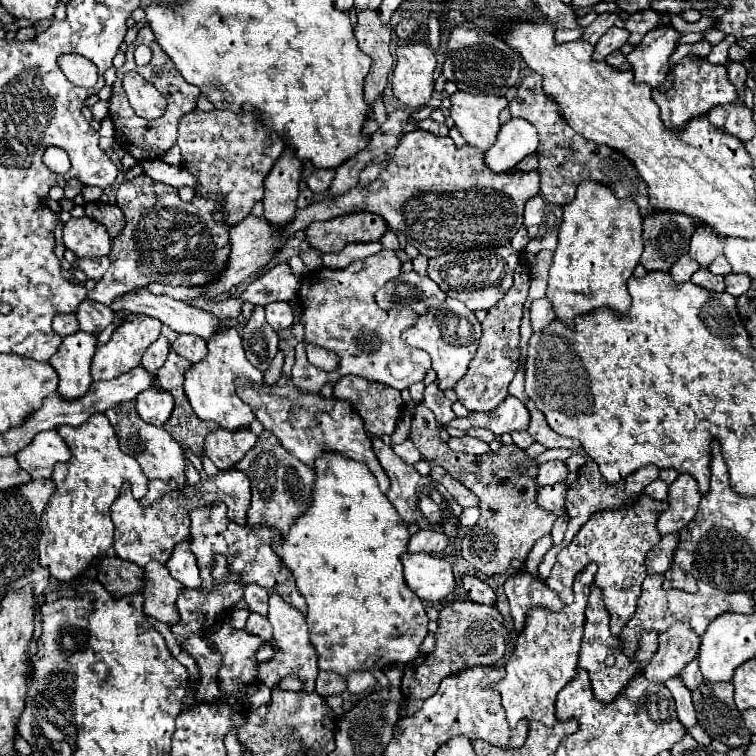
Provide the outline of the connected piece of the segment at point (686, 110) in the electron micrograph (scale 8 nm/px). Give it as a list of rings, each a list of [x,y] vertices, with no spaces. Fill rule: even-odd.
[[[683,57],[671,73],[675,77],[673,83],[663,91],[655,89],[653,93],[653,101],[661,109],[661,121],[671,129],[679,129],[683,123],[697,115],[707,115],[707,111],[715,105],[733,103],[737,99],[737,91],[729,81],[725,65],[713,65],[705,57]]]

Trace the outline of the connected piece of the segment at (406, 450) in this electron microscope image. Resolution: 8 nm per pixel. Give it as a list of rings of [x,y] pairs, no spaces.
[[[411,439],[403,441],[401,445],[391,445],[391,449],[393,449],[405,463],[409,463],[409,465],[415,465],[415,463],[421,459],[421,453],[417,451],[417,447],[413,445]]]

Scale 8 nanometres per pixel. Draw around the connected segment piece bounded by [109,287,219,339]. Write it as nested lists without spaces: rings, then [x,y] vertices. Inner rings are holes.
[[[143,287],[121,295],[121,299],[115,299],[109,307],[115,315],[117,311],[125,311],[125,315],[141,313],[159,319],[163,325],[177,333],[193,333],[203,339],[209,339],[219,329],[219,319],[213,313],[189,307],[187,303],[167,295],[153,295]]]

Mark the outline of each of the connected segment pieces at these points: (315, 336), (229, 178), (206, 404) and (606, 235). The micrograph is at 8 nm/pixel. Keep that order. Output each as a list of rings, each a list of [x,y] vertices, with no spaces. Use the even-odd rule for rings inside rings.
[[[383,249],[365,259],[357,259],[345,269],[315,269],[309,271],[301,281],[299,303],[303,307],[303,327],[305,341],[295,347],[295,365],[293,365],[293,383],[303,391],[321,391],[329,381],[339,381],[343,375],[359,375],[369,381],[389,385],[397,391],[409,389],[413,383],[423,381],[425,373],[431,369],[431,359],[423,349],[409,347],[401,339],[401,331],[411,327],[417,319],[417,313],[407,309],[389,309],[383,311],[375,303],[375,291],[381,289],[389,279],[401,273],[401,261],[395,257],[395,251]],[[313,343],[323,349],[329,349],[339,355],[339,371],[327,373],[317,369],[307,361],[305,345]]]
[[[199,111],[181,117],[179,139],[183,167],[199,179],[197,195],[217,199],[223,205],[225,223],[233,225],[251,213],[257,199],[263,197],[263,181],[285,149],[283,139],[257,119],[255,111]]]
[[[229,327],[229,329],[217,331],[217,335],[213,335],[213,339],[207,341],[207,351],[209,351],[209,355],[205,359],[201,359],[199,363],[193,363],[191,369],[185,373],[185,395],[189,397],[193,411],[197,413],[197,417],[215,421],[229,431],[251,425],[255,415],[253,415],[251,407],[237,397],[233,381],[235,381],[235,377],[247,377],[255,383],[261,383],[263,373],[247,361],[237,329]]]
[[[581,183],[571,203],[563,207],[559,243],[549,271],[547,299],[553,303],[555,317],[569,329],[577,315],[609,307],[625,315],[631,307],[627,281],[643,253],[643,219],[633,199],[617,199],[601,183]]]

